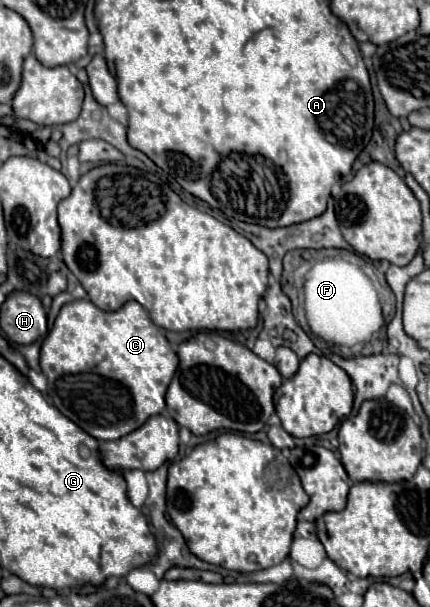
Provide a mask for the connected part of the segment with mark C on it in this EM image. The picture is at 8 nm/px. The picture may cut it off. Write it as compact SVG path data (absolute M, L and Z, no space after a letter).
M89 299L67 303L61 307L53 329L41 345L41 373L47 377L49 401L97 441L121 439L123 435L139 429L149 417L163 413L165 393L177 365L177 353L137 301L129 301L113 313L99 309Z

